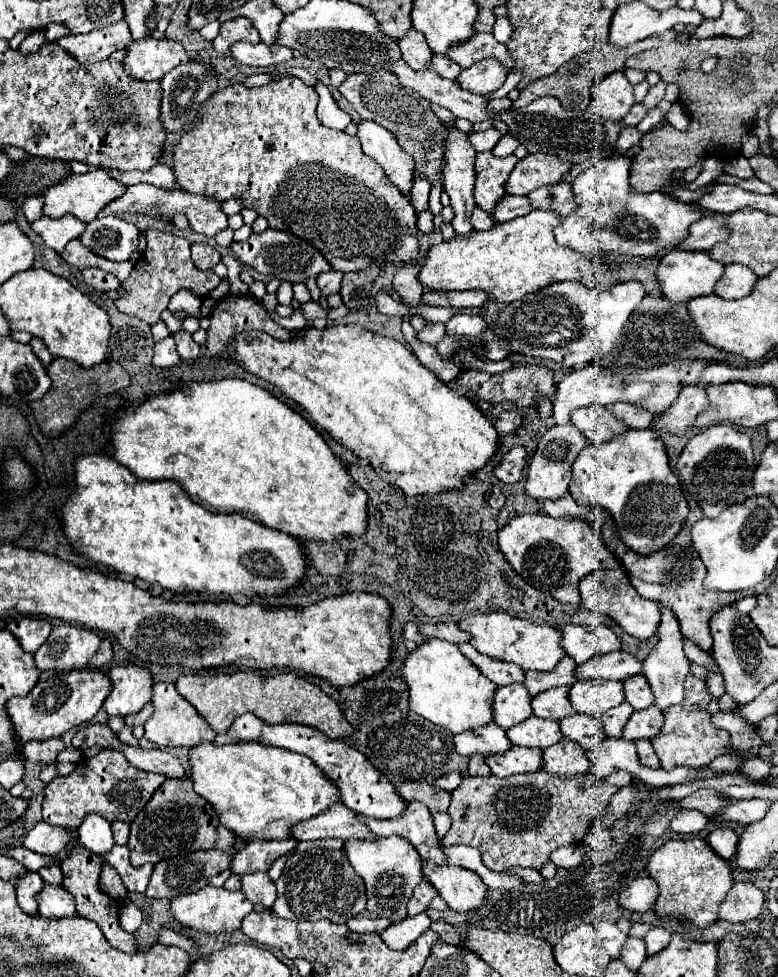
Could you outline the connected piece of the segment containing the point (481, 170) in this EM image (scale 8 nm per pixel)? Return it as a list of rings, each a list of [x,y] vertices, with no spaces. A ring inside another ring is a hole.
[[[492,152],[476,154],[476,186],[474,186],[474,202],[488,214],[492,206],[504,196],[504,182],[512,172],[516,156],[498,158]]]

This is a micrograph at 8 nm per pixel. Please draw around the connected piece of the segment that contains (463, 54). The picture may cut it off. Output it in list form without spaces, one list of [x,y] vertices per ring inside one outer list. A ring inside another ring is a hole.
[[[472,34],[472,38],[464,42],[464,46],[454,46],[452,50],[448,50],[446,56],[462,68],[468,68],[478,60],[490,58],[490,56],[496,56],[502,64],[512,68],[512,60],[508,56],[506,46],[500,44],[492,34]]]

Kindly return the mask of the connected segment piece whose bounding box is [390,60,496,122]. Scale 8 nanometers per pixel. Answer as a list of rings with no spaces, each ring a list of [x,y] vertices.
[[[394,60],[390,64],[390,72],[428,102],[448,108],[456,118],[466,118],[470,122],[486,122],[496,118],[496,112],[488,110],[486,98],[468,94],[468,90],[462,90],[456,82],[438,76],[434,70],[412,70],[404,60]]]

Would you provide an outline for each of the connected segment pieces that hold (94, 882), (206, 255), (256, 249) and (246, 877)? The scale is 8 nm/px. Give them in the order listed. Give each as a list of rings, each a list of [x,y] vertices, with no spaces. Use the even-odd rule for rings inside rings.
[[[76,844],[74,848],[70,848],[62,860],[62,886],[74,896],[76,900],[76,914],[84,916],[92,922],[96,922],[100,926],[100,930],[104,932],[106,940],[128,954],[136,954],[138,952],[138,944],[134,940],[134,934],[126,932],[120,922],[118,922],[118,910],[120,910],[120,902],[110,898],[108,894],[104,894],[98,886],[98,878],[100,878],[100,866],[102,866],[102,858],[98,854],[90,854],[90,850],[86,850],[84,846]]]
[[[192,244],[192,262],[198,270],[210,270],[220,262],[220,252],[210,248],[210,244]]]
[[[268,228],[262,234],[252,234],[244,242],[232,242],[230,248],[242,264],[252,266],[260,274],[268,274],[268,276],[274,276],[278,280],[286,280],[286,282],[292,282],[292,284],[294,282],[306,282],[308,278],[318,276],[318,274],[332,268],[326,262],[326,258],[312,244],[308,244],[304,240],[298,240],[296,236],[292,236],[288,232],[280,232],[280,230],[272,230],[272,228]]]
[[[266,872],[242,874],[240,882],[242,882],[242,892],[252,904],[262,904],[267,909],[272,907],[277,898],[277,890]]]

